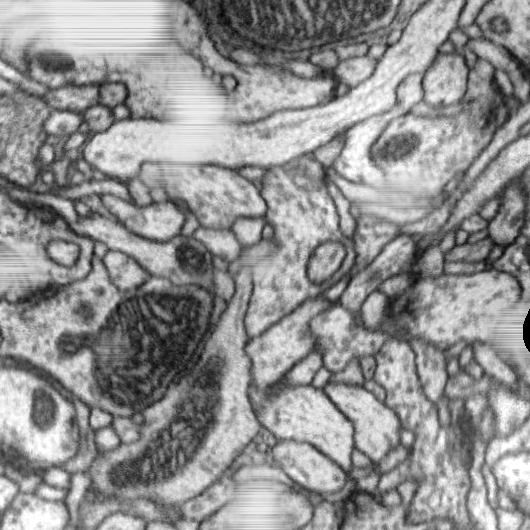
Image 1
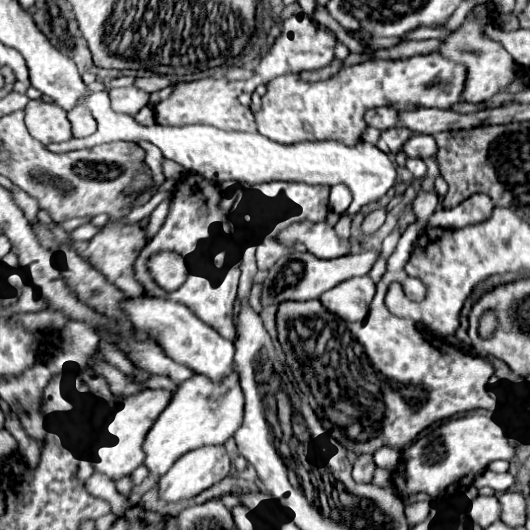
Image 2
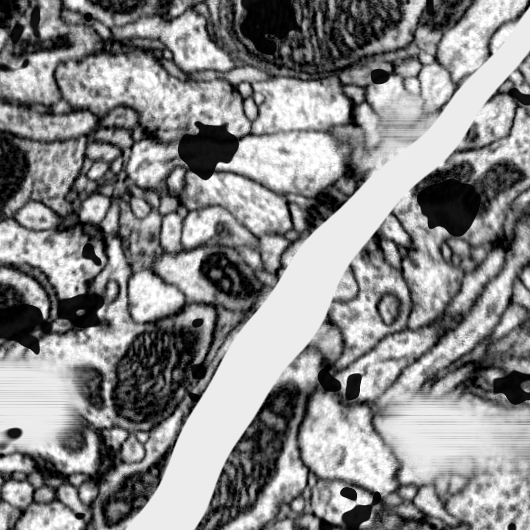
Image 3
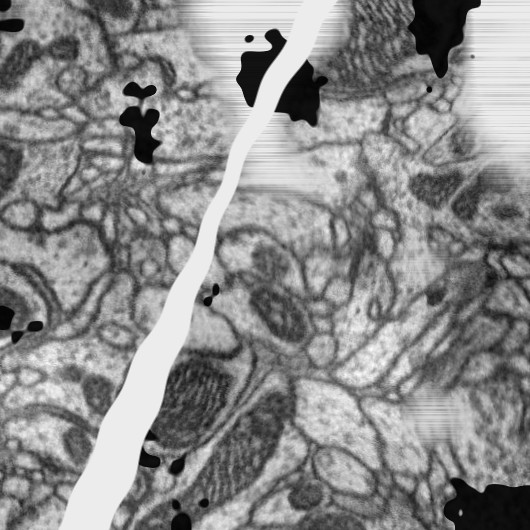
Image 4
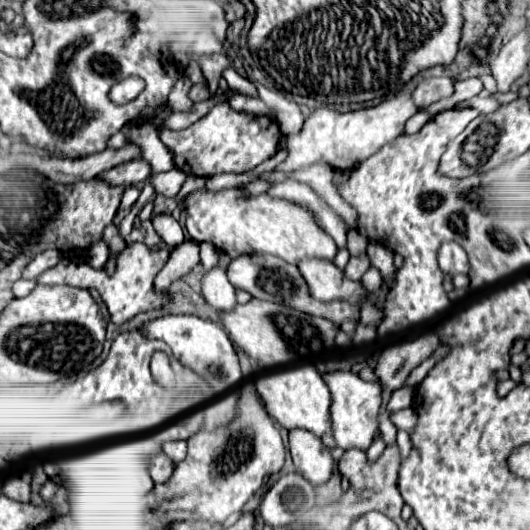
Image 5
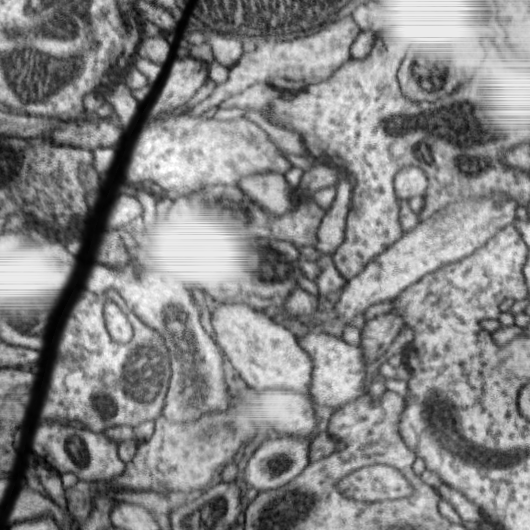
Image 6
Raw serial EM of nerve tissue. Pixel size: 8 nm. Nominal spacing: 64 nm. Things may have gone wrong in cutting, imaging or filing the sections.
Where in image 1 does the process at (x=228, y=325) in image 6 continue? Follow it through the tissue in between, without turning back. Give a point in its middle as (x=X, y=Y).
(x=305, y=415)

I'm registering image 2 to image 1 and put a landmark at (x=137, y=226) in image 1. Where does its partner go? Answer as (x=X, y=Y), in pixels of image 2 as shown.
(x=345, y=248)

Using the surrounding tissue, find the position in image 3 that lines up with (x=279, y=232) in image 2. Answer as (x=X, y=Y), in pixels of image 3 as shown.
(x=239, y=228)

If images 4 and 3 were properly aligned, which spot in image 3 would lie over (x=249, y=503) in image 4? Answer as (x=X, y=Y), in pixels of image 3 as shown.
(x=253, y=526)

